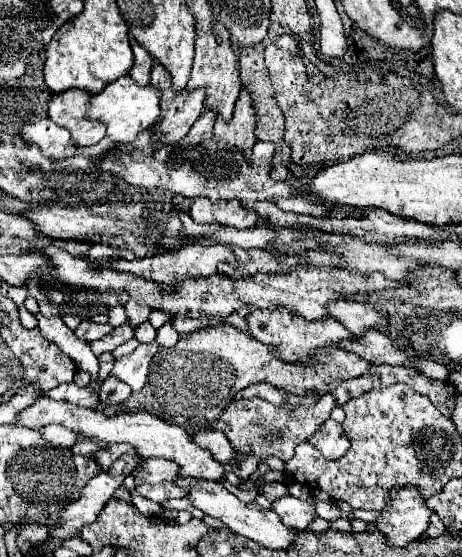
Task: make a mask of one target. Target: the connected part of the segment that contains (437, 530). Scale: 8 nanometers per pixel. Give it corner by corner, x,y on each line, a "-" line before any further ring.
433,514
431,516
431,524
429,524
429,528
427,528
427,536
429,538
439,538
442,534
445,534
446,527
441,520
439,520
439,516
437,514

